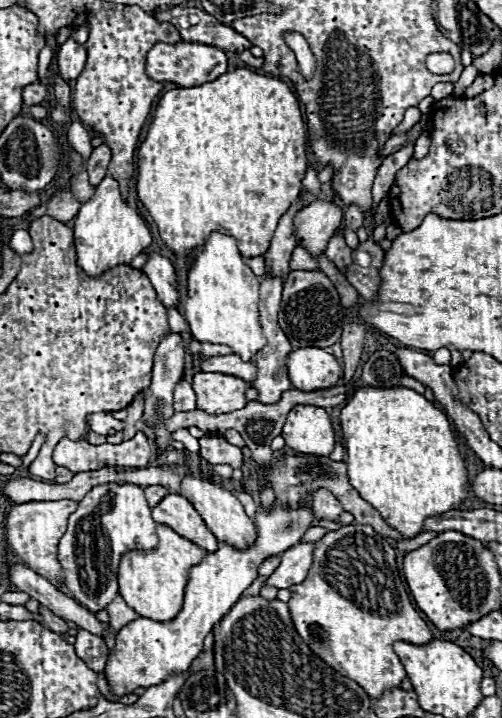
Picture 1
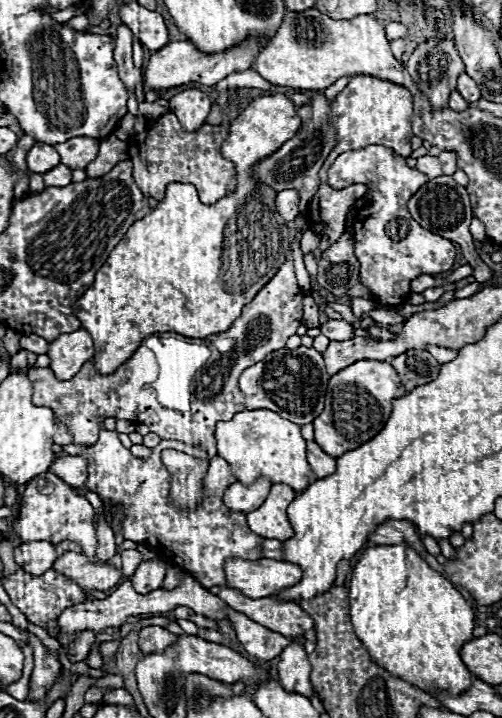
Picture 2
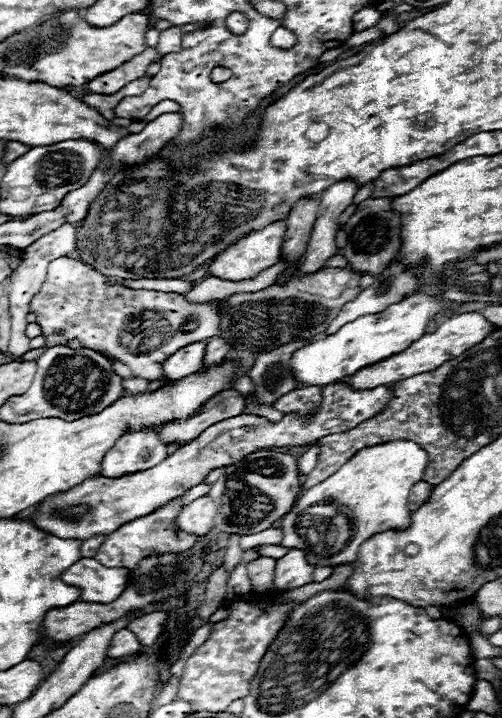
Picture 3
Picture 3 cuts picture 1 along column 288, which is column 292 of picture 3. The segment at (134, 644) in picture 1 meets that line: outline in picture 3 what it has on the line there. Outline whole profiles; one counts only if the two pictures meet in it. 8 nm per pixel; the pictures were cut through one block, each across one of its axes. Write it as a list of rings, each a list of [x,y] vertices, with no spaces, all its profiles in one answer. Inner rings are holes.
[[[396,440],[396,442],[386,442],[386,444],[358,450],[332,476],[328,476],[324,482],[312,486],[310,490],[306,490],[296,500],[296,506],[280,520],[280,528],[284,532],[282,546],[304,550],[308,562],[312,562],[314,566],[336,566],[336,564],[354,562],[360,544],[366,542],[372,534],[378,534],[378,532],[384,532],[390,528],[406,528],[408,526],[410,514],[412,514],[406,508],[408,494],[410,494],[410,488],[422,480],[426,464],[428,464],[426,450],[420,448],[412,440]],[[314,508],[320,508],[320,510],[324,508],[326,516],[314,514]]]

